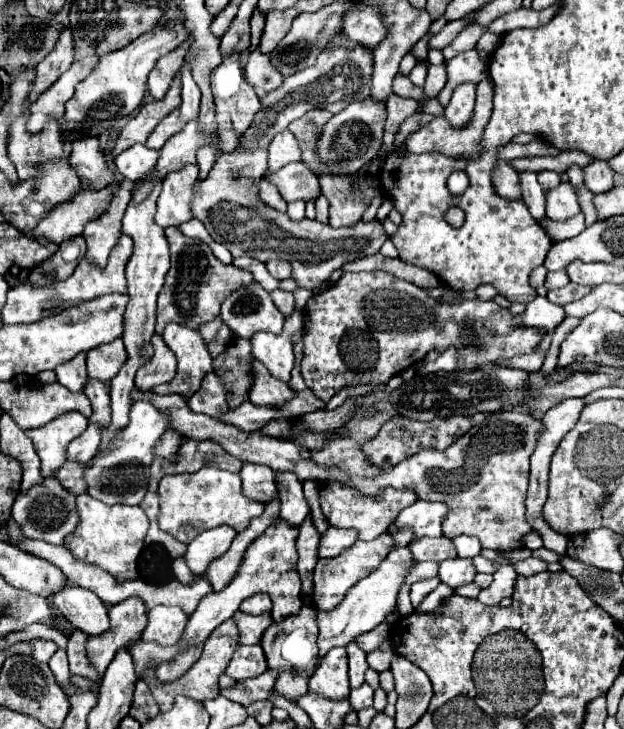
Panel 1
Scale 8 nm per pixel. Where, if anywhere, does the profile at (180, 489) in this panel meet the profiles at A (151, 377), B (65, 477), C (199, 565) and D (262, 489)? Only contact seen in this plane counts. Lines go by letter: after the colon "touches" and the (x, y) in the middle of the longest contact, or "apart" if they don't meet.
A: apart
B: apart
C: touches (213, 528)
D: touches (245, 494)

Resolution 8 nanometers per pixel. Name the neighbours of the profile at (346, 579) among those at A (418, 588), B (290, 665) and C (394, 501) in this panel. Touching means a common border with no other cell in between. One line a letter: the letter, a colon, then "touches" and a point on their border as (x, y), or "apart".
A: apart
B: touches (313, 605)
C: touches (373, 538)

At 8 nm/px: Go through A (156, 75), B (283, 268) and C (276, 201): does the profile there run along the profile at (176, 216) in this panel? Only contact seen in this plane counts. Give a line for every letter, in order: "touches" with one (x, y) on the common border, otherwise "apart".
A: apart
B: apart
C: apart

